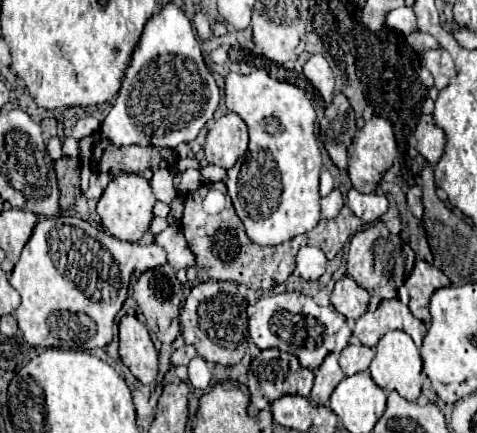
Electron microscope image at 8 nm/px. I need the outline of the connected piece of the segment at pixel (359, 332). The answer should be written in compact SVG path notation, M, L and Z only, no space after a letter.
M398 298L382 300L374 312L362 314L354 324L356 338L370 348L374 348L378 340L390 330L404 330L416 346L422 344L422 338L426 334L424 322L414 318L408 306L402 304Z

